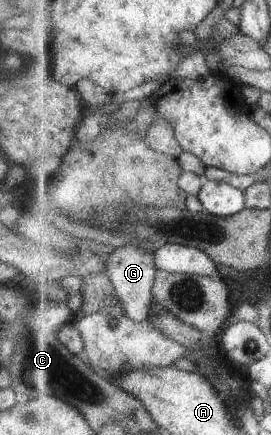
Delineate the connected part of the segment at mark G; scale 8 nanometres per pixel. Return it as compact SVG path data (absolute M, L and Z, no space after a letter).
M127 243L122 247L113 247L112 253L106 256L106 261L104 262L105 269L112 278L116 293L124 308L125 316L138 323L142 323L149 318L150 306L154 301L152 290L159 270L154 255L155 249L152 248L150 251L135 246L135 244Z

